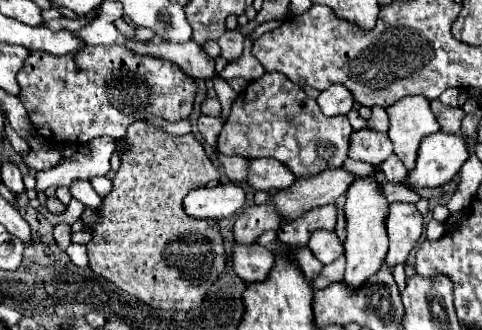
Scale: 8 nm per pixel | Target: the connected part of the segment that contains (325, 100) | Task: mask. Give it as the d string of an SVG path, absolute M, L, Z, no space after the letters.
M332 84L330 88L320 92L316 102L326 116L338 116L338 114L348 114L352 110L354 98L344 84Z

